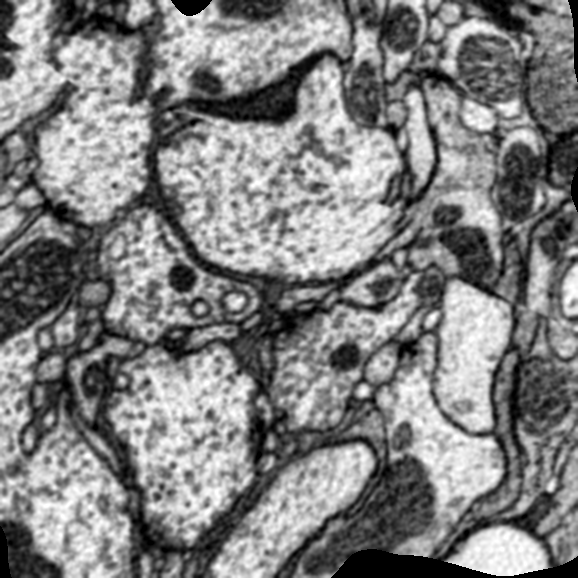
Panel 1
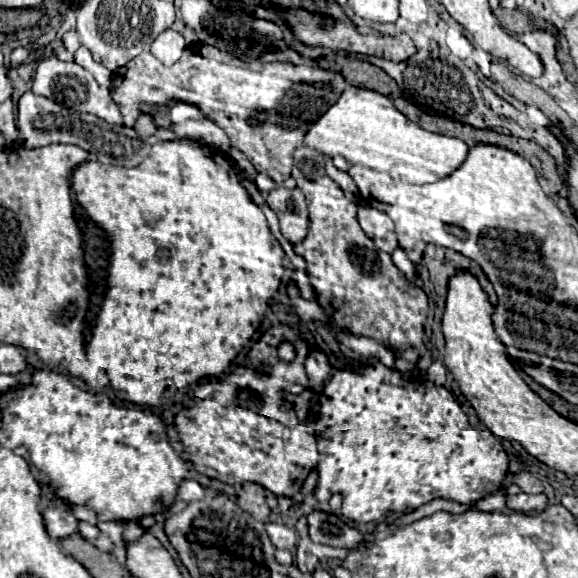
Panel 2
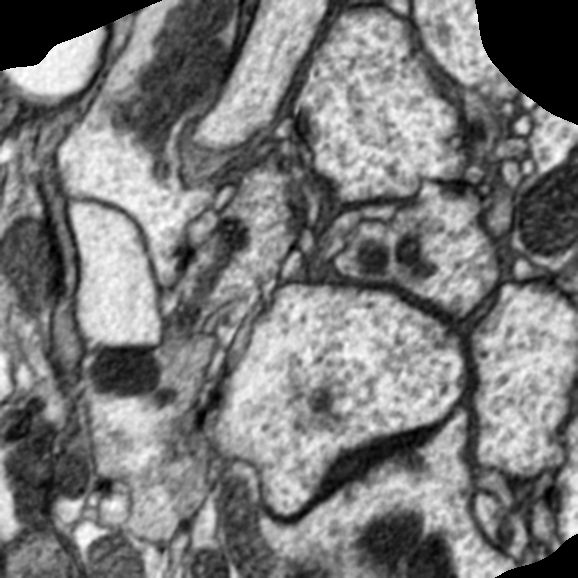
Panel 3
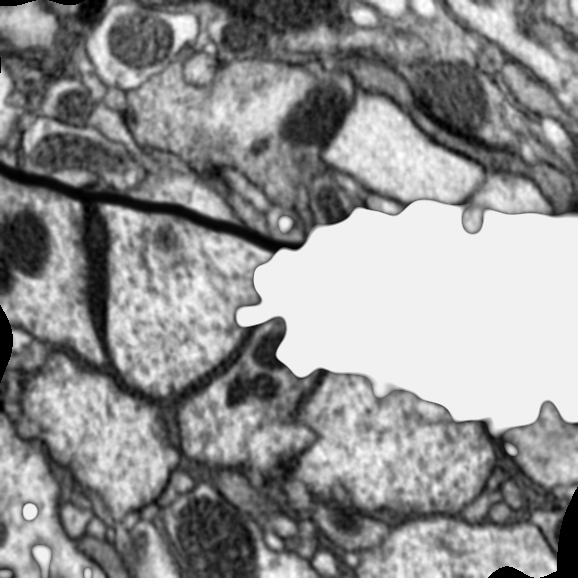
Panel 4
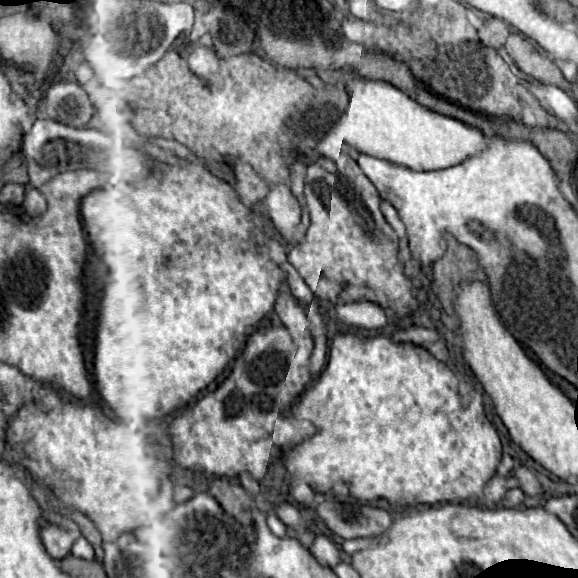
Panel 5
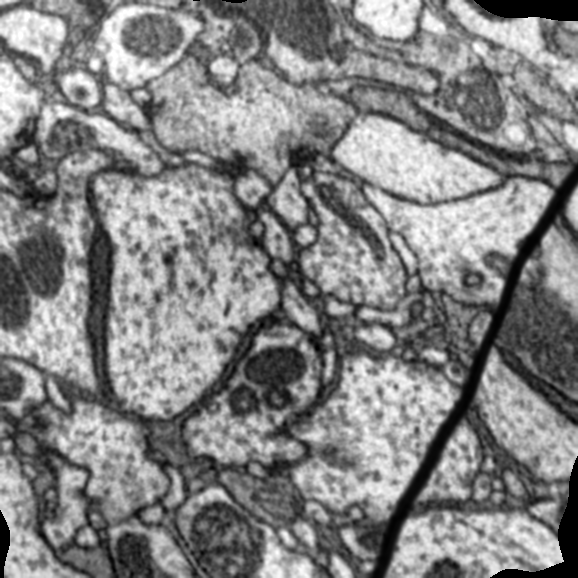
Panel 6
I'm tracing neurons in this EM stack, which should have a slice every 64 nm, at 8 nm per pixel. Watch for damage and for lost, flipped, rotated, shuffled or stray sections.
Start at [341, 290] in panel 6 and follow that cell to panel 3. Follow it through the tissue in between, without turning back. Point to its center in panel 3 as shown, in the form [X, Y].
[259, 231]

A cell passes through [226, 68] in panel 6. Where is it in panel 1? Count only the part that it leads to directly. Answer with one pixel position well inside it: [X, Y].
[480, 120]

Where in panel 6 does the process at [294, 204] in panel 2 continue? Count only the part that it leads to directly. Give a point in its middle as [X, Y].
[286, 200]

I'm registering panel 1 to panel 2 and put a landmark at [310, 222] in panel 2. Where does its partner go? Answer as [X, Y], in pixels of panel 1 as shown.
[370, 302]

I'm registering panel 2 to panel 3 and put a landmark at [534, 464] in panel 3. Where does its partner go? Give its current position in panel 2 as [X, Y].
[15, 421]

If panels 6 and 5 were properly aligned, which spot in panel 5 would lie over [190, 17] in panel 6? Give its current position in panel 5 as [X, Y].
[172, 14]

